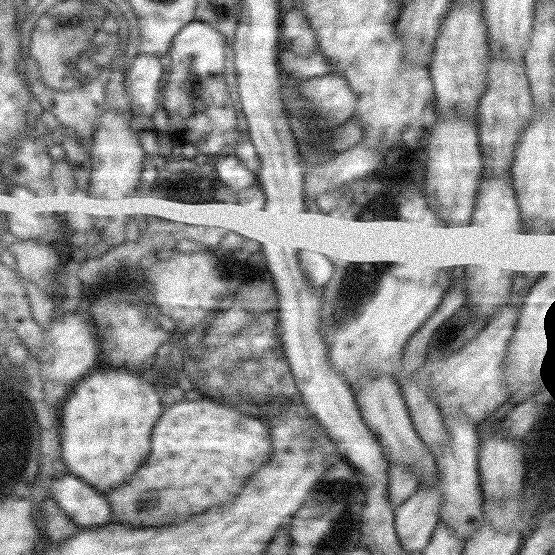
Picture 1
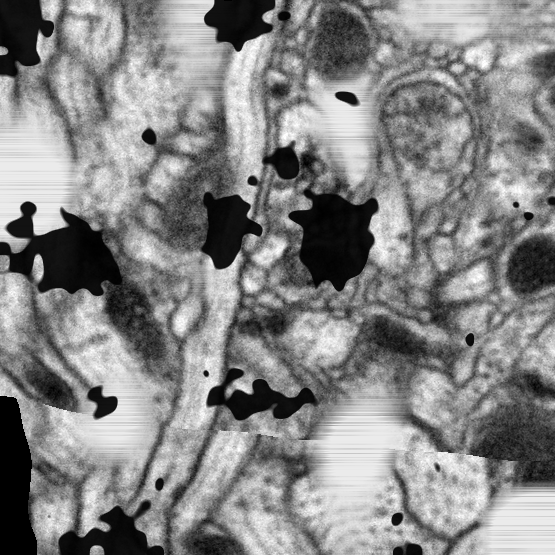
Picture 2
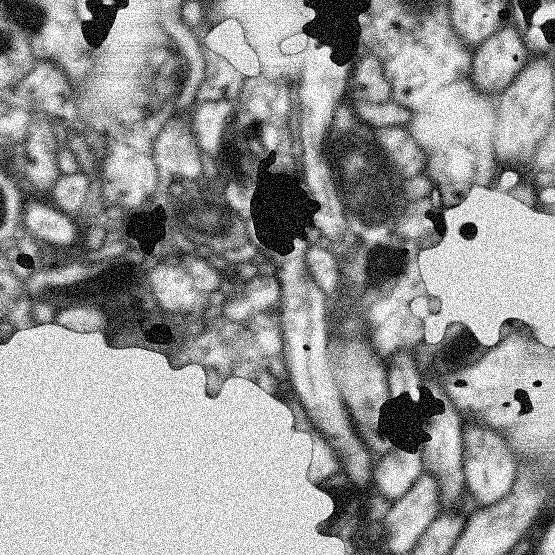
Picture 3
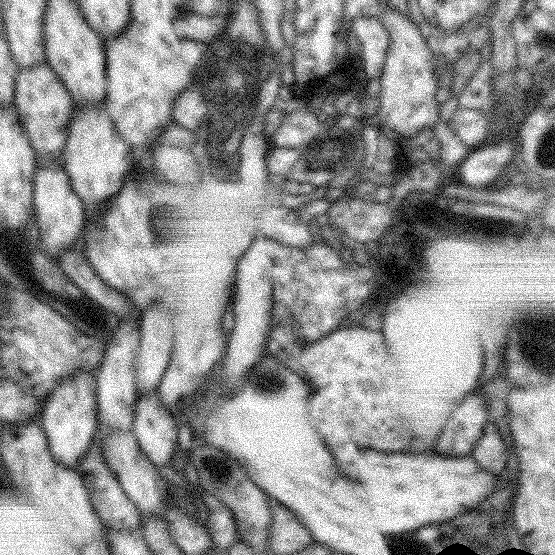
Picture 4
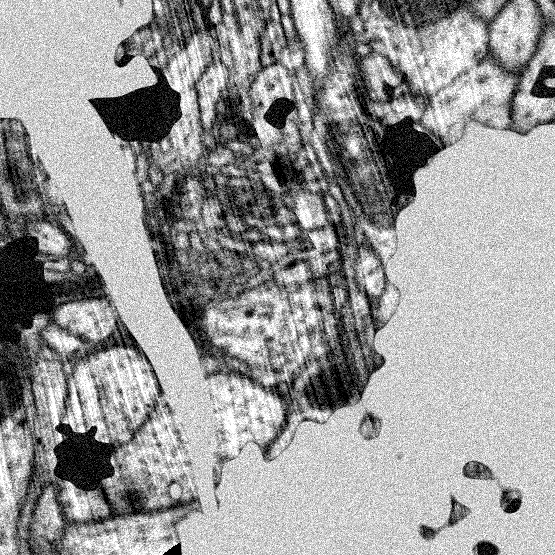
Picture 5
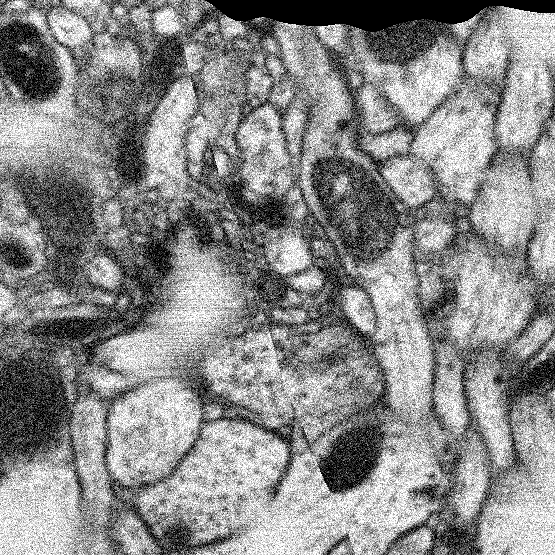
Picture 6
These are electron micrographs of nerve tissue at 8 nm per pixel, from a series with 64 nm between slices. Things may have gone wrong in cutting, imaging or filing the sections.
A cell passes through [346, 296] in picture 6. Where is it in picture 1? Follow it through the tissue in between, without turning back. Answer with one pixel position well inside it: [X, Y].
[318, 270]

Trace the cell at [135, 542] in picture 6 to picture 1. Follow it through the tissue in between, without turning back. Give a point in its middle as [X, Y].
[83, 504]

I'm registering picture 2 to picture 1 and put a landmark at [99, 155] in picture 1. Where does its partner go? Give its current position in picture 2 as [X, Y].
[405, 231]

